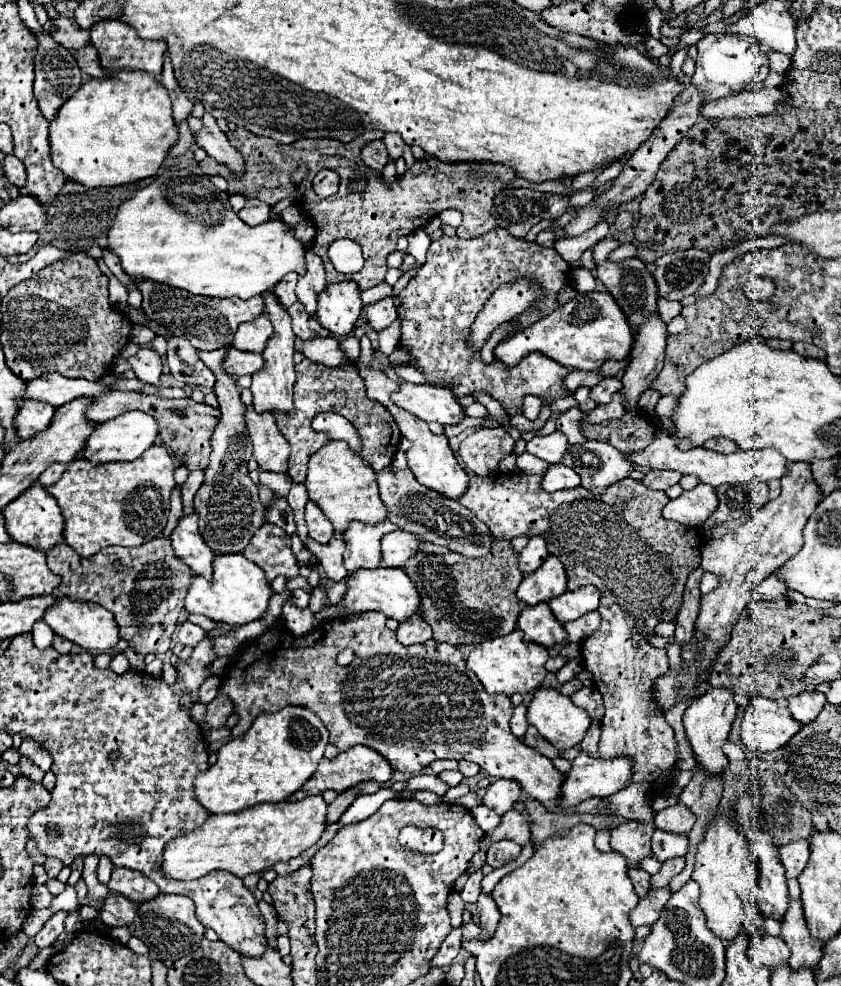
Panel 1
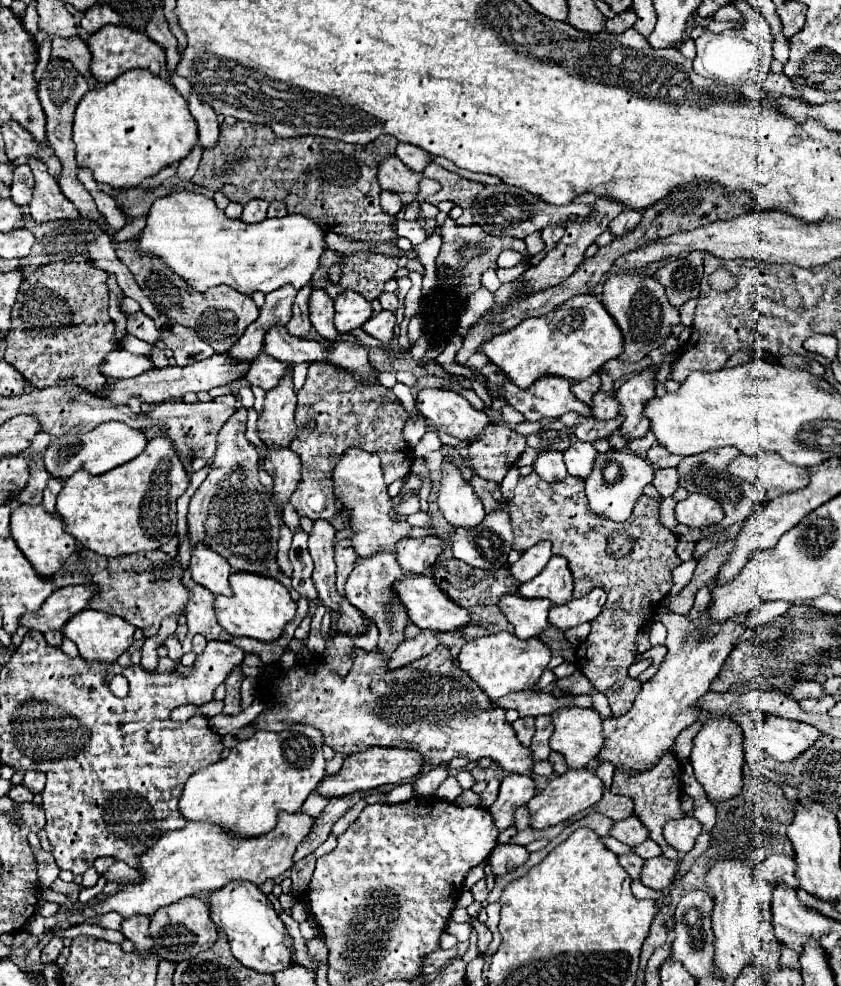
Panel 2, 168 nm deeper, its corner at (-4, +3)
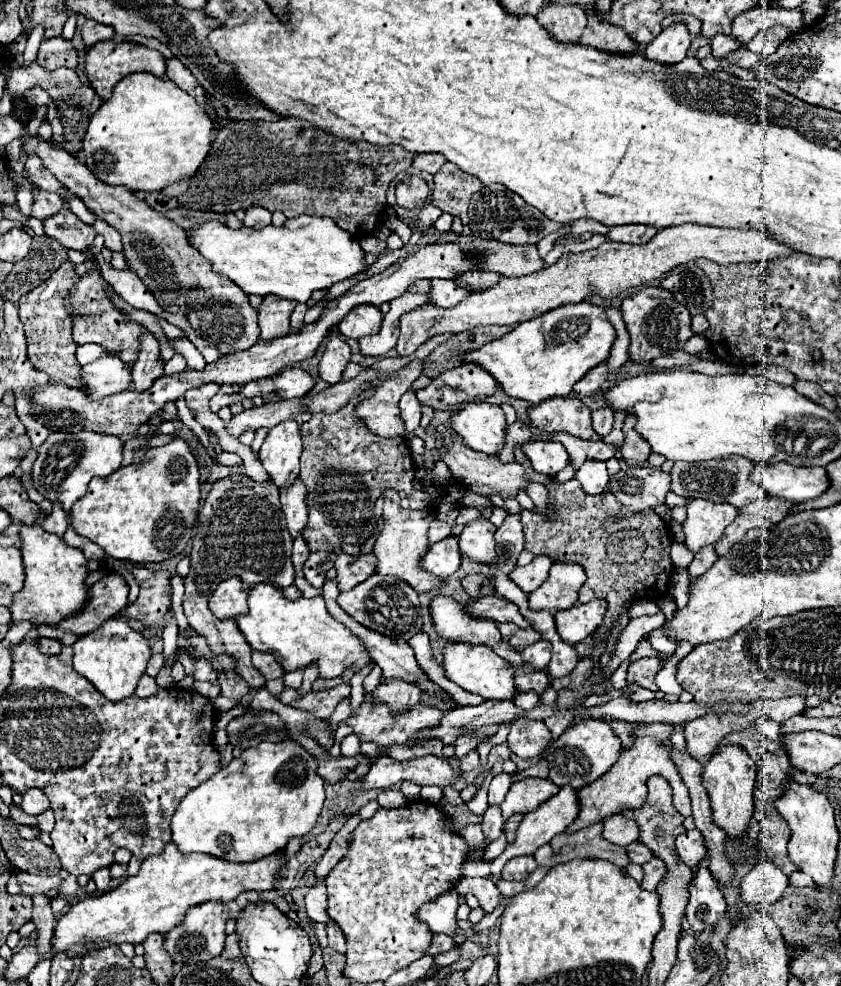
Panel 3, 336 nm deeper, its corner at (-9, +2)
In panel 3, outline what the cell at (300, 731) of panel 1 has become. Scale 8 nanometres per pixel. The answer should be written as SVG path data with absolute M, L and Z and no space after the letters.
M288 739L288 741L282 741L282 743L260 743L258 747L250 747L246 749L238 759L232 759L228 767L220 769L212 779L208 779L204 785L192 789L184 799L182 803L178 805L178 811L174 813L172 817L172 841L176 843L176 847L182 851L182 853L208 853L212 857L220 857L224 861L232 861L232 863L252 863L252 861L258 861L262 857L268 857L268 855L274 855L278 851L284 851L288 841L292 837L304 837L312 831L312 827L316 825L318 817L320 817L320 811L322 811L322 805L324 805L324 781L322 777L316 775L316 761L314 757L302 747L298 745L296 741Z

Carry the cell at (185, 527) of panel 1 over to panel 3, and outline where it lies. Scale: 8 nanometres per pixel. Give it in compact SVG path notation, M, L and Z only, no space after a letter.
M230 577L222 581L216 589L216 593L210 599L210 611L218 619L236 619L244 613L248 613L246 603L246 591L242 591L242 581L238 577Z

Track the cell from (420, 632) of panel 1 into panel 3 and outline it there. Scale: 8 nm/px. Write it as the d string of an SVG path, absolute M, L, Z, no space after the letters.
M384 679L374 691L372 691L372 701L374 703L386 703L392 713L404 713L408 709L414 709L420 701L422 691L412 685L404 683L400 679Z

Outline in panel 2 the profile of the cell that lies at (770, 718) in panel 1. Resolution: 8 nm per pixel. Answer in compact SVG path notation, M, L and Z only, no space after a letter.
M767 716L759 728L759 748L779 762L789 762L803 754L821 732L805 722L783 716Z

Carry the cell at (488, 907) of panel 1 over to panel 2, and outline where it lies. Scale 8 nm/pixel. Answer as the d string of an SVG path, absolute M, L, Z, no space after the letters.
M473 918L471 920L471 926L473 926L473 930L477 932L477 946L479 946L479 954L483 954L485 950L487 950L487 946L489 946L489 942L491 942L491 938L493 938L493 934L491 934L491 930L487 928L487 924L483 924L481 920L477 920L477 918Z

